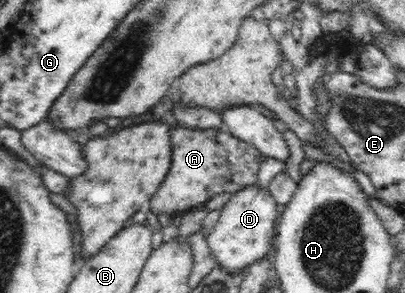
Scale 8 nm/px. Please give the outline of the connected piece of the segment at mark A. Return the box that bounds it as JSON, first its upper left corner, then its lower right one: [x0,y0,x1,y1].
[150,125,261,215]

